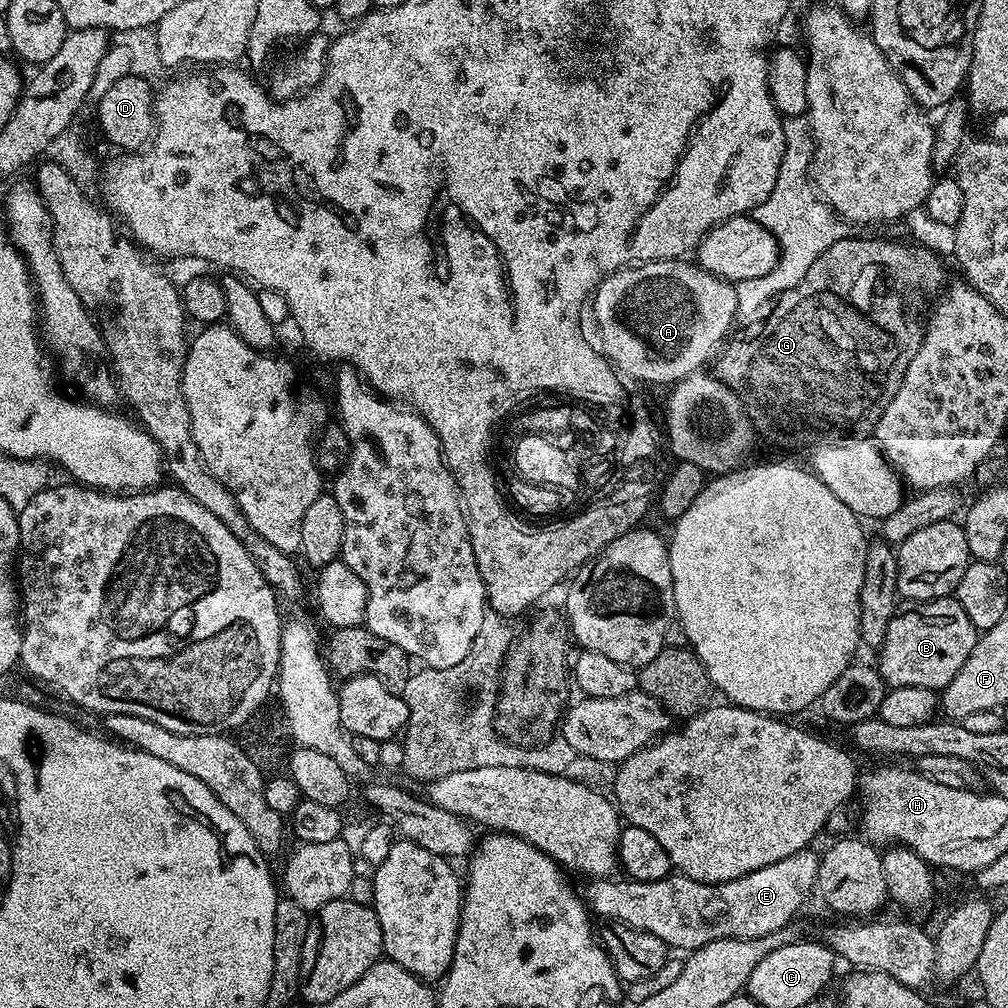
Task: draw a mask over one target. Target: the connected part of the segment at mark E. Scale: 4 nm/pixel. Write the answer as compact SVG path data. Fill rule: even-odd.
M805 850L721 884L698 882L679 874L670 874L658 882L596 878L590 883L588 896L586 892L586 903L597 917L620 920L638 930L658 934L669 949L693 950L716 939L762 938L782 930L801 915L800 907L817 887L819 870L820 856Z

